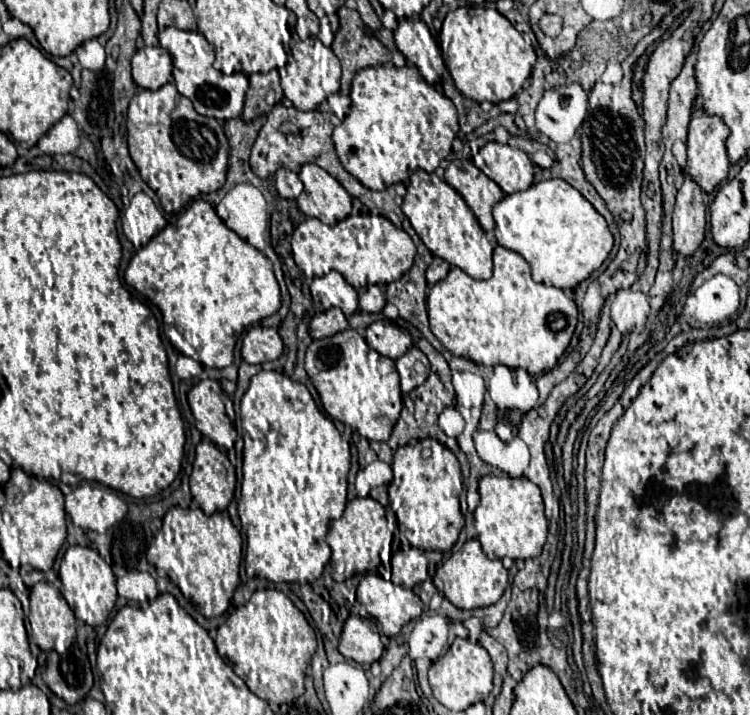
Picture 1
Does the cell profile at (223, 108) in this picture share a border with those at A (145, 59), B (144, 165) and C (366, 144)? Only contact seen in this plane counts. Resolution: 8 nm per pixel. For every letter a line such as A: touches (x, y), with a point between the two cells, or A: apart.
A: touches (171, 60)
B: touches (192, 104)
C: apart

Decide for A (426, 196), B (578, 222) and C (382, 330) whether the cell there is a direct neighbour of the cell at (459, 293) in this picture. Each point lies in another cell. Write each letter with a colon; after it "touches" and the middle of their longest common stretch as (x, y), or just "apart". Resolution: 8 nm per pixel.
A: touches (473, 277)
B: touches (530, 270)
C: apart

